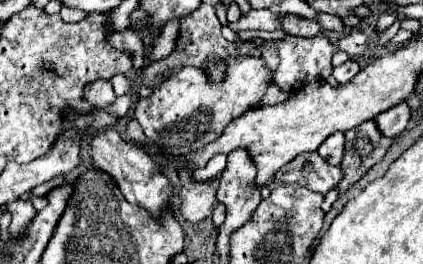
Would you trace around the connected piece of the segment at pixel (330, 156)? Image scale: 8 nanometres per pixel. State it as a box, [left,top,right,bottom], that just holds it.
[317,134,345,166]

